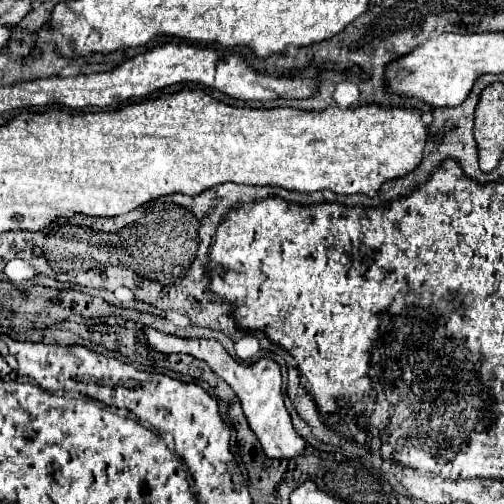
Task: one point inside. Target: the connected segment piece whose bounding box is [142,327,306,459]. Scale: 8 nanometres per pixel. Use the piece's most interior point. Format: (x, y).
(258, 386)

